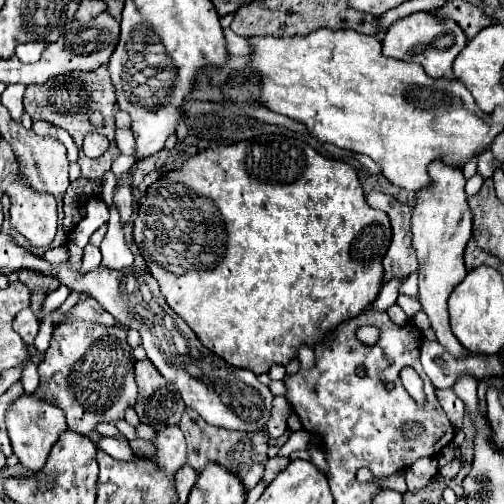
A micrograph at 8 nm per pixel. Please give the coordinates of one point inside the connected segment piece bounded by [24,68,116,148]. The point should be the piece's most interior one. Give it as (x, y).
(67, 101)

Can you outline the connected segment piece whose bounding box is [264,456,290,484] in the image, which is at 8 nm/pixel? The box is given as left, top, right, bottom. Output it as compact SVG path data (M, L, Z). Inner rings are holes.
M282 456L270 458L270 460L266 462L266 470L264 470L264 480L266 480L266 484L270 484L270 482L274 480L274 476L288 466L288 462L290 462L290 458L282 458Z

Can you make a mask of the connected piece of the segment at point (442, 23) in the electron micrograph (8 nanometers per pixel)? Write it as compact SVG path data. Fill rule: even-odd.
M414 12L390 24L390 28L384 32L384 38L382 38L382 54L404 60L404 62L418 62L424 68L424 72L432 78L456 78L452 72L452 62L460 54L460 50L466 46L466 42L468 42L466 34L454 20L440 18L430 12ZM444 34L454 34L454 44L448 48L438 48L436 42Z

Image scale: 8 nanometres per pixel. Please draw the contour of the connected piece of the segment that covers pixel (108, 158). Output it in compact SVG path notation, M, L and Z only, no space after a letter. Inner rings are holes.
M112 140L108 150L100 156L100 160L98 158L88 158L88 164L80 164L82 166L82 174L84 176L98 176L98 178L102 178L104 172L110 170L110 166L112 166L116 156L120 156L120 150L116 148L116 142Z

